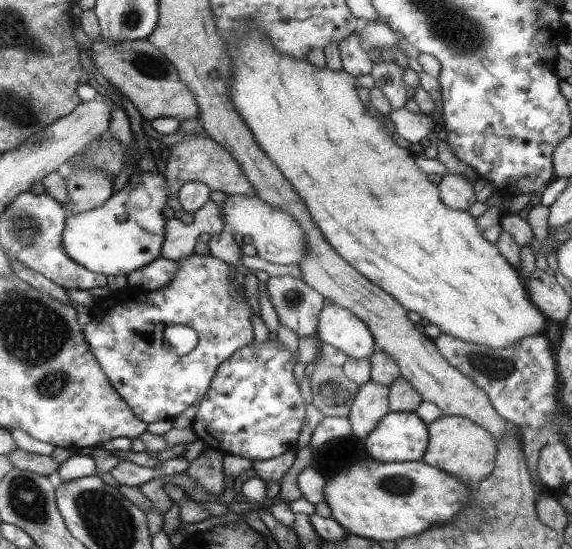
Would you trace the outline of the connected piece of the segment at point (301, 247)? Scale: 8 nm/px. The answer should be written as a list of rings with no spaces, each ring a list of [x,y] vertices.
[[[225,196],[226,199],[219,205],[218,212],[223,216],[226,230],[251,238],[251,244],[255,247],[256,255],[261,260],[271,264],[299,264],[299,260],[305,255],[305,234],[299,222],[291,215],[277,210],[266,202],[247,196]]]

